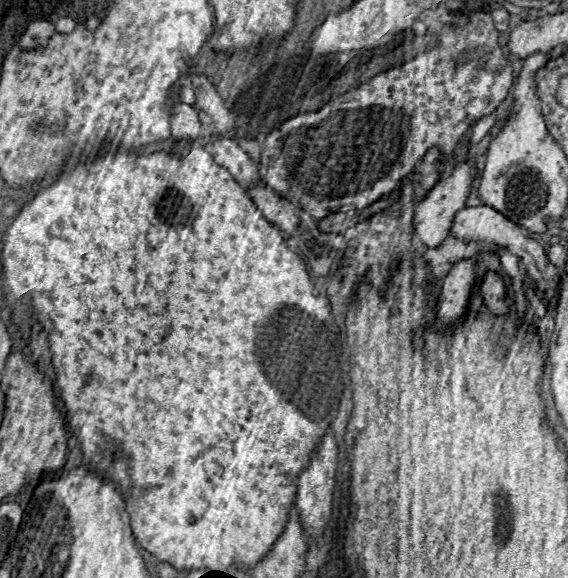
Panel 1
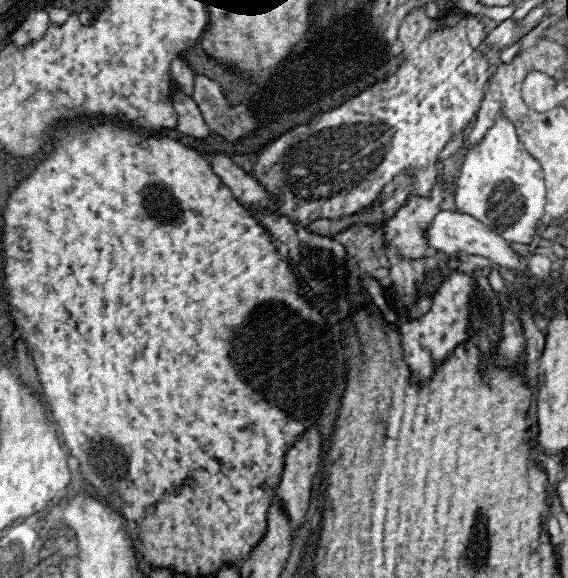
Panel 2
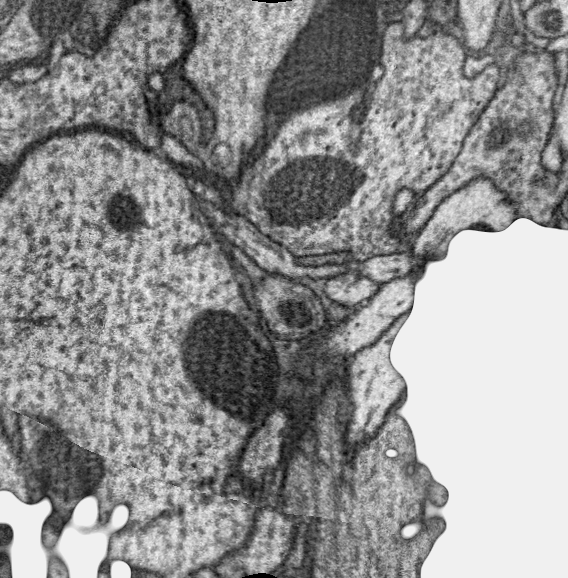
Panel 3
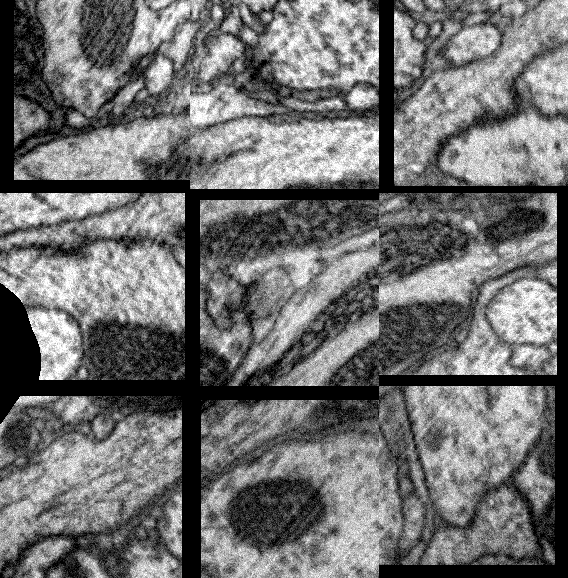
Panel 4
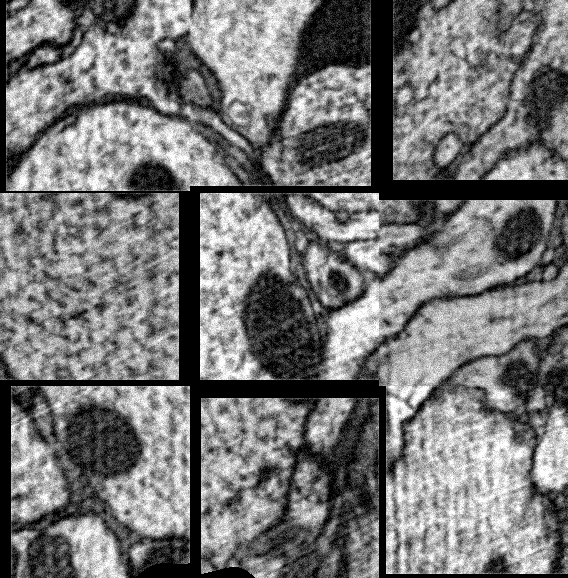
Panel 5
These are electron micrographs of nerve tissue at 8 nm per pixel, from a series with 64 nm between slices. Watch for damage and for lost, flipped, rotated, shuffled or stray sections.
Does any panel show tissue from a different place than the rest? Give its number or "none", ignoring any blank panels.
4

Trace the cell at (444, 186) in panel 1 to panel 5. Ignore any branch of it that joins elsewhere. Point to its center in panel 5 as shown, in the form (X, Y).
(377, 255)

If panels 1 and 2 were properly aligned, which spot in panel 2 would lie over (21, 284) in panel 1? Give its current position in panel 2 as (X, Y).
(28, 264)

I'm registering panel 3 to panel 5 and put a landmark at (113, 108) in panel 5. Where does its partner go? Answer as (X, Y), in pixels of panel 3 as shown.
(94, 132)

